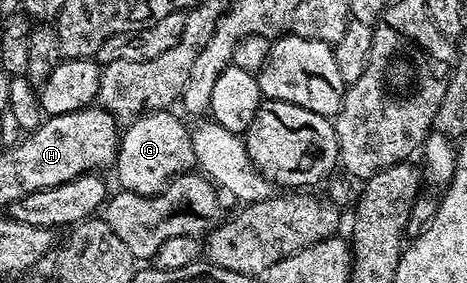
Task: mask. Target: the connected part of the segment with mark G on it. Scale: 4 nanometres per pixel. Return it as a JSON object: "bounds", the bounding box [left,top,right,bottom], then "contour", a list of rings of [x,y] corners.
{"bounds":[113,109,196,194],"contour":[[[170,109],[148,110],[138,115],[131,127],[121,134],[119,153],[113,170],[119,173],[119,186],[135,194],[157,194],[178,174],[186,174],[196,165],[191,132]]]}

